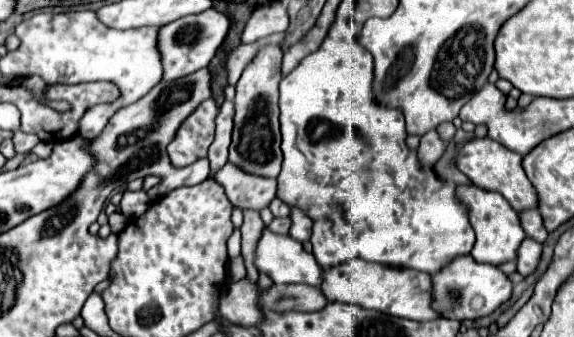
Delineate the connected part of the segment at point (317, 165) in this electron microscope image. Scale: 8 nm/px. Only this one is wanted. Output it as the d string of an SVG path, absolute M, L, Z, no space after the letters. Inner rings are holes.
M337 16L337 20L333 22L329 34L325 36L323 44L319 46L319 50L315 54L309 54L307 58L303 58L303 62L299 62L299 66L287 74L281 80L279 86L279 110L281 110L281 134L283 134L283 142L281 142L281 150L283 150L283 170L279 174L279 192L277 196L287 202L289 206L299 206L301 210L307 210L311 204L331 204L337 202L345 208L347 212L347 220L353 226L353 239L357 249L357 257L359 252L365 252L367 262L379 262L385 266L395 266L395 268L413 268L413 270L421 270L427 274L433 274L437 270L441 270L445 264L449 264L455 256L461 254L469 254L475 242L475 232L469 224L467 218L467 210L463 210L463 206L459 206L457 198L455 198L455 184L441 180L431 168L421 168L417 162L417 154L415 150L409 150L405 144L407 132L405 132L405 120L403 114L399 110L391 110L385 106L375 106L373 102L373 92L371 92L371 82L373 82L373 56L371 52L367 52L359 42L357 42L357 32L351 28L349 18L347 16ZM333 182L343 182L343 188L335 188Z

